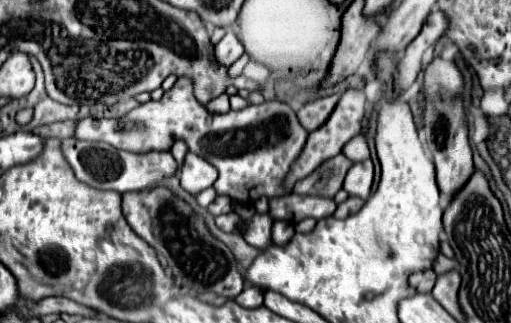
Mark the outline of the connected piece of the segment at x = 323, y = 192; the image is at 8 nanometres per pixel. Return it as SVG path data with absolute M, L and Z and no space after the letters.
M338 154L328 162L322 162L308 178L296 182L294 192L332 198L342 188L344 176L350 166L352 166L352 160L348 160L344 154Z

